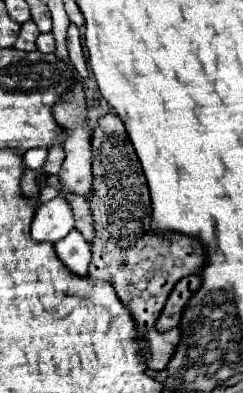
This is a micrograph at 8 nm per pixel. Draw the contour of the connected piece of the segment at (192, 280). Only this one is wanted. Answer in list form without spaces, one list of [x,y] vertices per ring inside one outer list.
[[[197,274],[185,276],[175,284],[175,288],[171,290],[171,294],[165,302],[165,308],[163,308],[163,312],[155,324],[157,330],[171,330],[177,326],[177,320],[181,320],[181,312],[183,312],[187,300],[199,288],[199,284],[201,284],[201,278]]]

